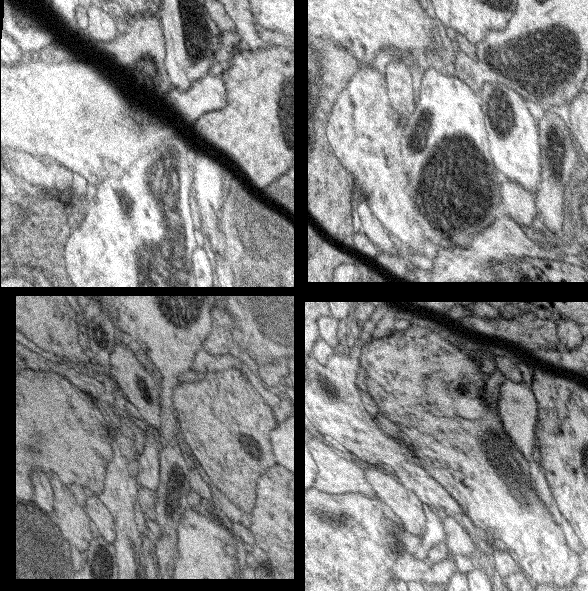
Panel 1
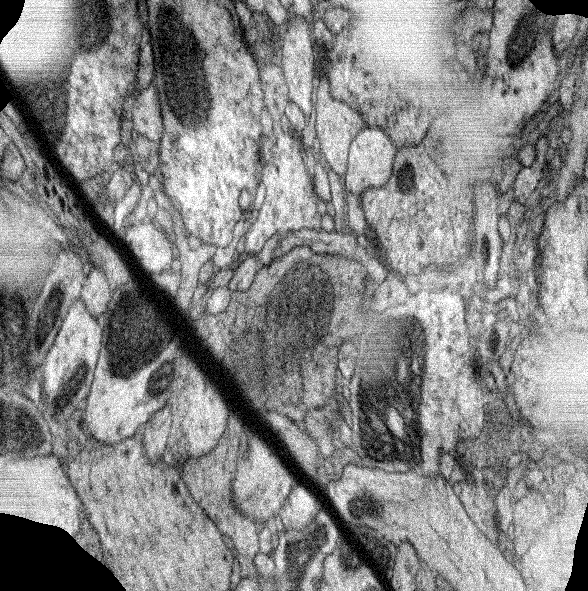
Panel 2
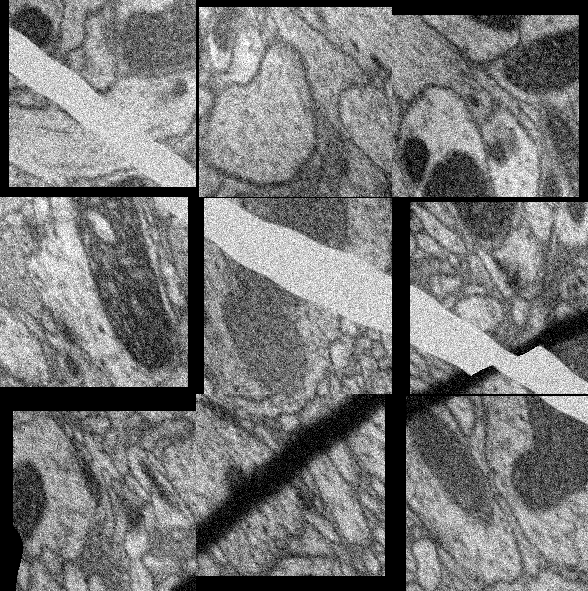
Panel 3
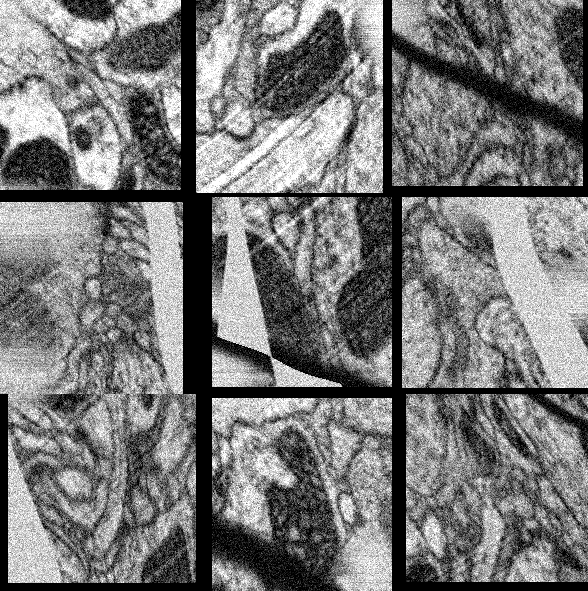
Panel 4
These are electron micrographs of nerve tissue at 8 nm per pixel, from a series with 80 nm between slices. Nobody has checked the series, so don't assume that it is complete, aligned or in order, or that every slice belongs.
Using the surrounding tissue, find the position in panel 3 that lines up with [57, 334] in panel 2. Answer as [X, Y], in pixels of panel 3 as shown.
[544, 179]

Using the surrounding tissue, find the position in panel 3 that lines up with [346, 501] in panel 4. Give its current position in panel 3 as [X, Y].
[162, 266]

